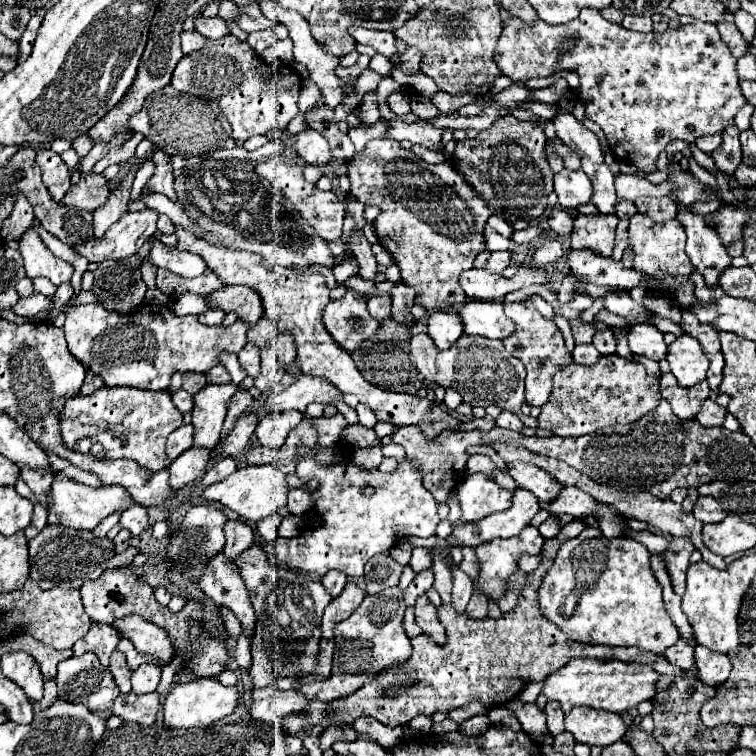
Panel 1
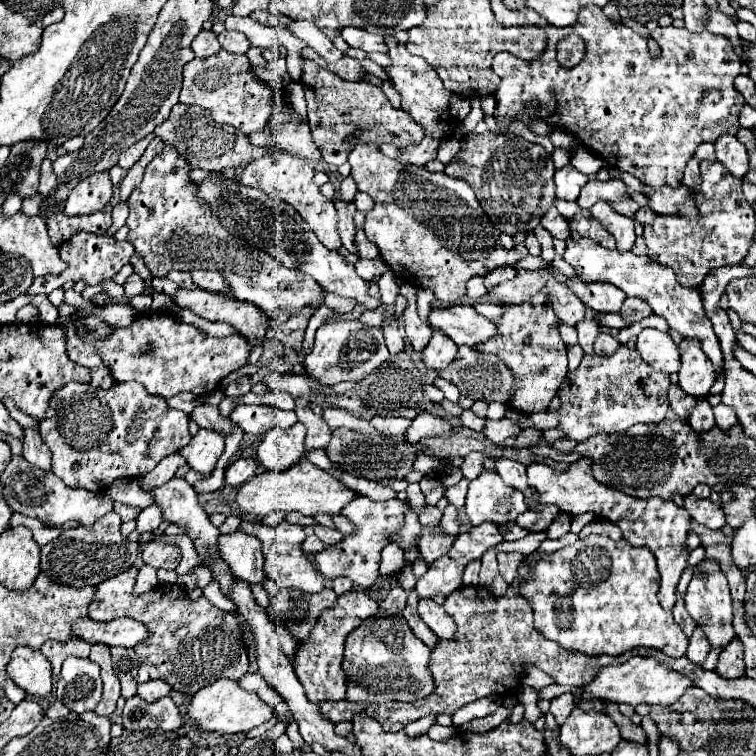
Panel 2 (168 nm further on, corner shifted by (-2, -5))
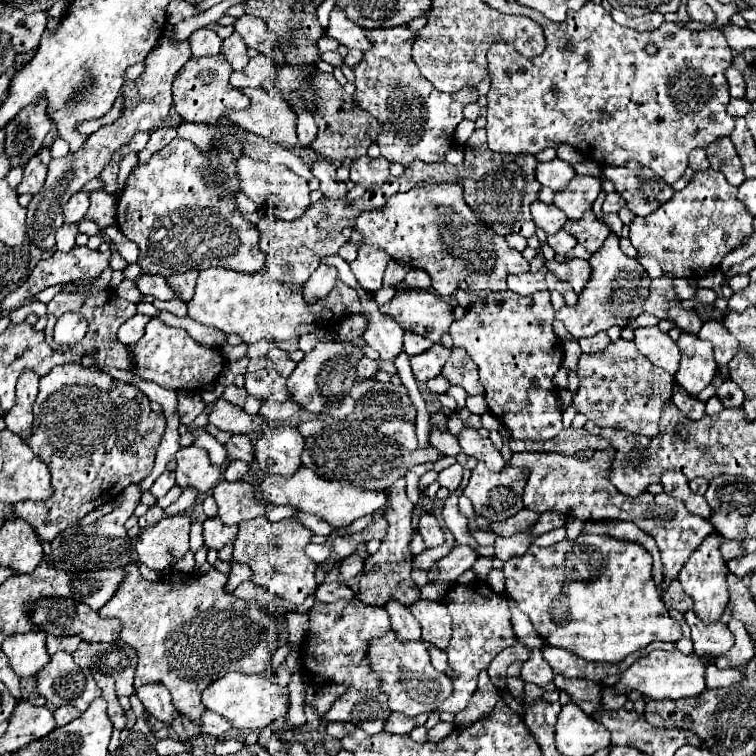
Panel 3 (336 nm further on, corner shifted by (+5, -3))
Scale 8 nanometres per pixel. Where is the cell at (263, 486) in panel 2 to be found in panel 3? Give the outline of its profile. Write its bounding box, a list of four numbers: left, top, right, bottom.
[263,467,387,527]

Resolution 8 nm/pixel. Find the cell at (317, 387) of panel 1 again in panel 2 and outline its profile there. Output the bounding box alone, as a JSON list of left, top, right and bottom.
[230,405,296,435]

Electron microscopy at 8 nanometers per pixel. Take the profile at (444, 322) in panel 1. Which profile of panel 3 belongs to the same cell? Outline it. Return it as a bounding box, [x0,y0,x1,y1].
[411,345,451,383]

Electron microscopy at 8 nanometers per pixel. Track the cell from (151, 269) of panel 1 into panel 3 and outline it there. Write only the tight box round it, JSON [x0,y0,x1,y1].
[103,225,139,263]

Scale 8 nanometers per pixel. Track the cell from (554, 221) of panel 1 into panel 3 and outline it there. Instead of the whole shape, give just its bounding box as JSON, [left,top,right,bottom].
[531,199,567,235]

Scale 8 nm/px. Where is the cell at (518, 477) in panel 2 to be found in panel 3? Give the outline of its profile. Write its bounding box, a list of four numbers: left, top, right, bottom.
[459,427,505,471]

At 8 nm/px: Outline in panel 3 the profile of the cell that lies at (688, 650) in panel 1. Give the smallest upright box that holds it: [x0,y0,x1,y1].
[683,609,735,657]

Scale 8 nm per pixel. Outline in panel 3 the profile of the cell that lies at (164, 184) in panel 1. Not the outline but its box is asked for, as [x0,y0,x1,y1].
[115,137,265,277]

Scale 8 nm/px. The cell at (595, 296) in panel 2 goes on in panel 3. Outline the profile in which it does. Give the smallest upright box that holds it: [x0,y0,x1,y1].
[545,259,591,293]

